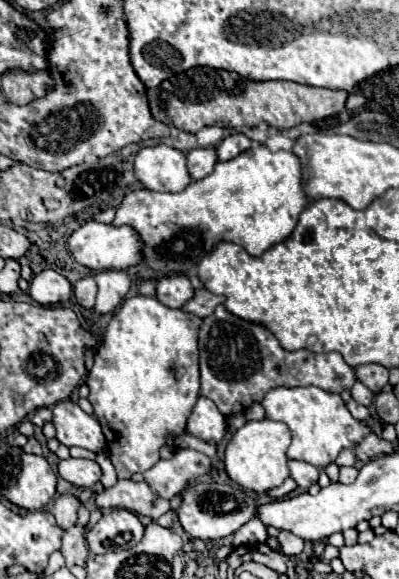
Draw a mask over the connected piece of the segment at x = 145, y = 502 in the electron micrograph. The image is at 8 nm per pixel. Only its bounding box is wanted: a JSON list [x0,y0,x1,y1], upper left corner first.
[95,480,169,520]

